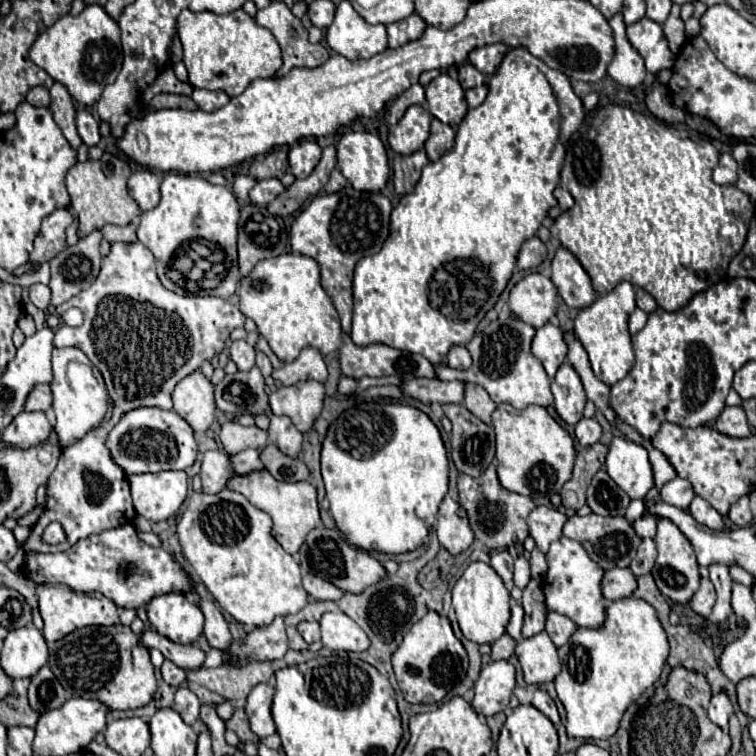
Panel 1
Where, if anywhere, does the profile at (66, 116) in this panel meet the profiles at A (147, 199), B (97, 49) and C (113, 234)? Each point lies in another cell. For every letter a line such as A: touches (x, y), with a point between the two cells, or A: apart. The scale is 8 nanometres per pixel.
A: apart
B: touches (67, 90)
C: apart

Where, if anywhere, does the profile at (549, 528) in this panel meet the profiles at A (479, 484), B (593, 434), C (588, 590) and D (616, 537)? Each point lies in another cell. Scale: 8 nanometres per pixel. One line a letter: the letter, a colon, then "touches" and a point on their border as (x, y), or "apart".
A: touches (526, 520)
B: apart
C: touches (553, 541)
D: touches (564, 526)

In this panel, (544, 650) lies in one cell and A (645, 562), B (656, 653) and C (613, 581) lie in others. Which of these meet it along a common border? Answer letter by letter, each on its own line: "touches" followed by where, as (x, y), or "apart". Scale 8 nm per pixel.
A: apart
B: touches (559, 662)
C: apart

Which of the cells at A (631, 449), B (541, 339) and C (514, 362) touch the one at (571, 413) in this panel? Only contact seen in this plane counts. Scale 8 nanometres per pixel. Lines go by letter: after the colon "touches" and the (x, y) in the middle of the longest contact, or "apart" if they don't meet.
A: apart
B: touches (556, 371)
C: touches (551, 392)

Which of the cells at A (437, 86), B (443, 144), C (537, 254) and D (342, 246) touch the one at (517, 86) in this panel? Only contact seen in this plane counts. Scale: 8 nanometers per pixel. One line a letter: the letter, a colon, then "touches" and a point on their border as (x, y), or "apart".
A: touches (462, 120)
B: touches (446, 151)
C: touches (520, 248)
D: touches (361, 259)

